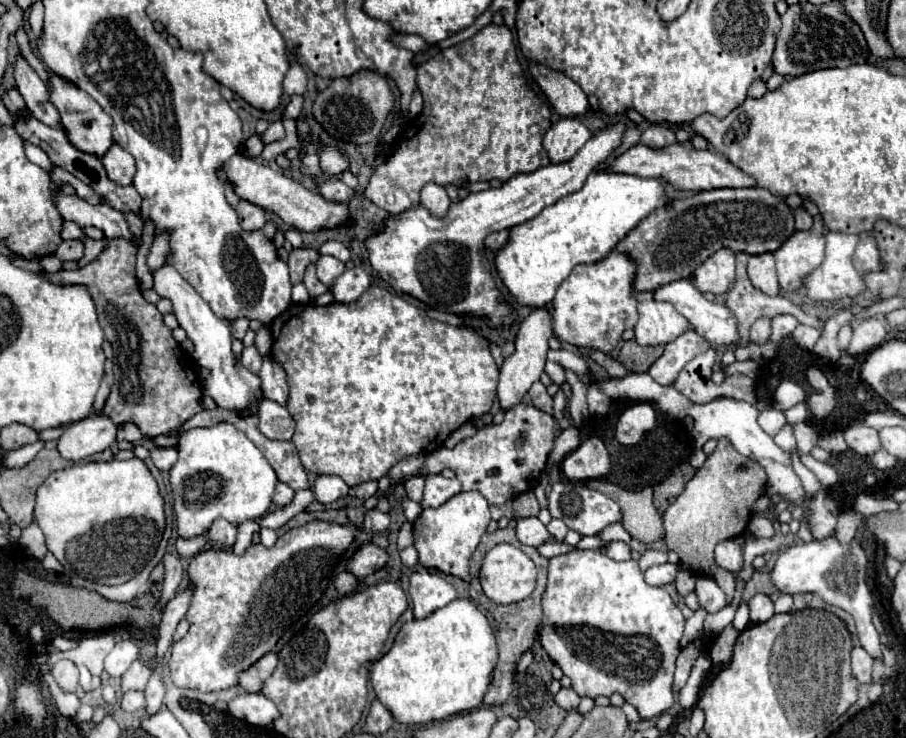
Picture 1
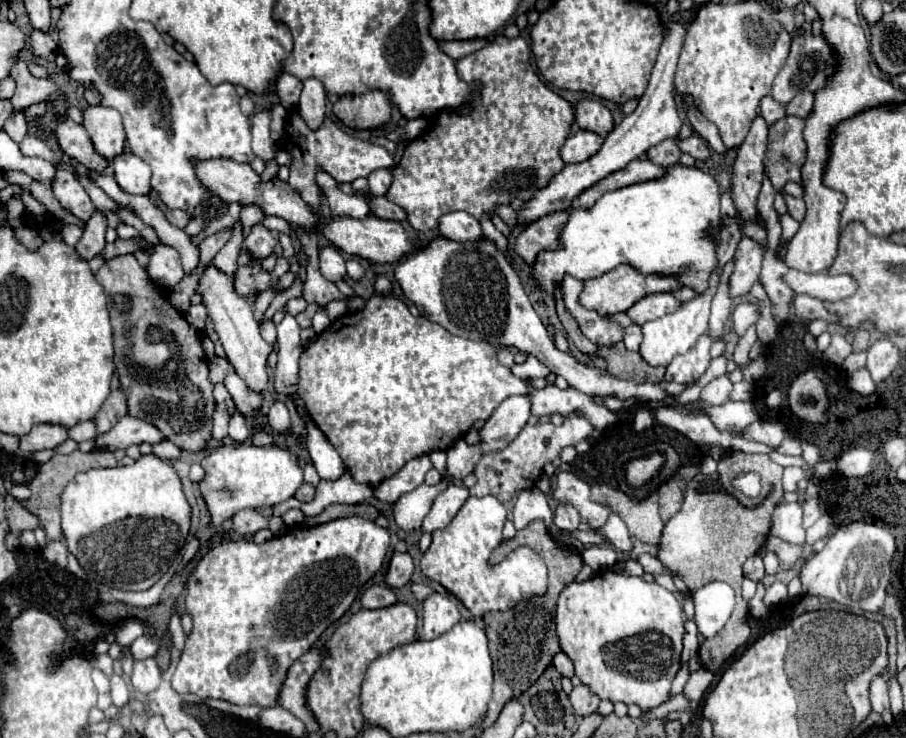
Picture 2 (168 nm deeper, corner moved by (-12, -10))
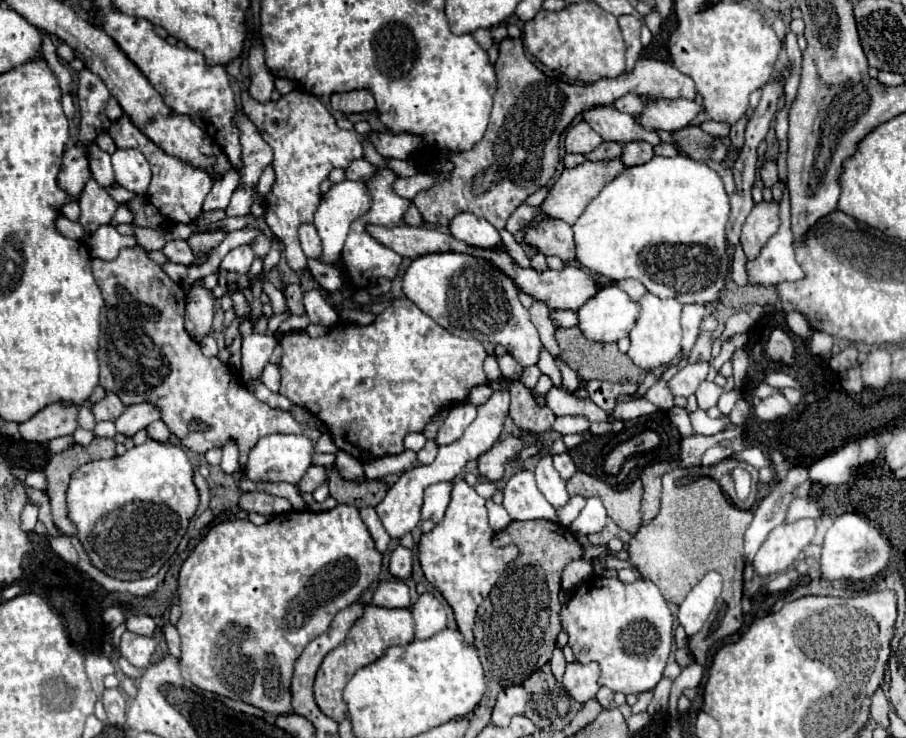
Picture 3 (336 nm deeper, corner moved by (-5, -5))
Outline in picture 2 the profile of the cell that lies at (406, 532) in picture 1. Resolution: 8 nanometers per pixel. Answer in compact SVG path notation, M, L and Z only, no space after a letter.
M449 485L435 501L433 507L429 511L429 515L423 521L423 531L437 531L443 529L451 523L451 519L457 515L457 511L461 509L461 505L465 503L465 499L469 497L469 491L465 487L459 485Z

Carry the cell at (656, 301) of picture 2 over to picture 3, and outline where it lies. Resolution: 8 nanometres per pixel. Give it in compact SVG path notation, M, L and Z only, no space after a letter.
M604 286L592 302L578 310L578 328L590 340L616 342L634 328L640 314L640 302L632 300L618 286Z

